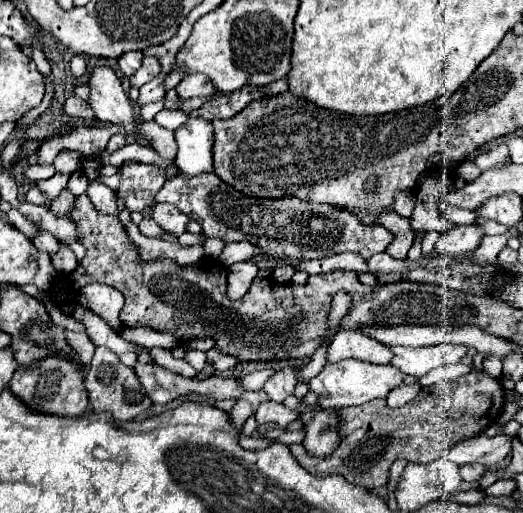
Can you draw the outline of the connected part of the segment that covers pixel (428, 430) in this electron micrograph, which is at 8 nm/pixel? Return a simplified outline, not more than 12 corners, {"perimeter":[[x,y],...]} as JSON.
{"perimeter":[[486,372],[334,410],[340,444],[290,452],[316,476],[374,490],[396,458],[426,464],[504,406]]}

